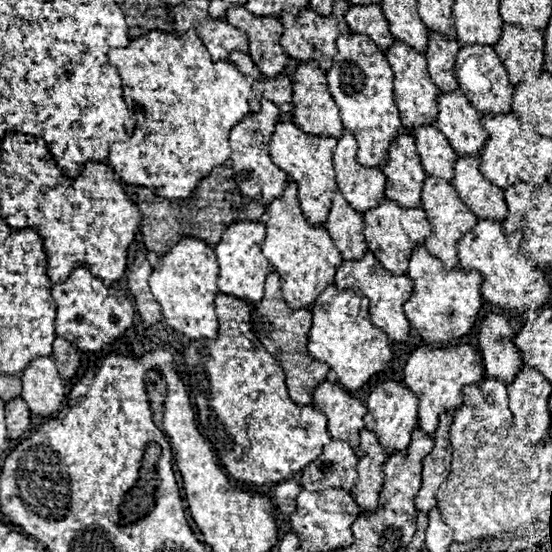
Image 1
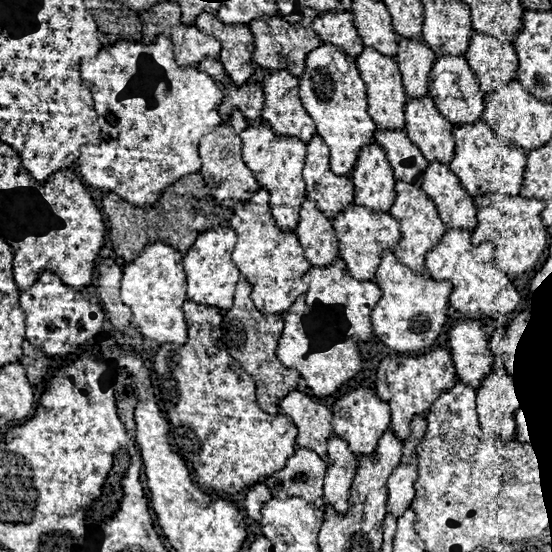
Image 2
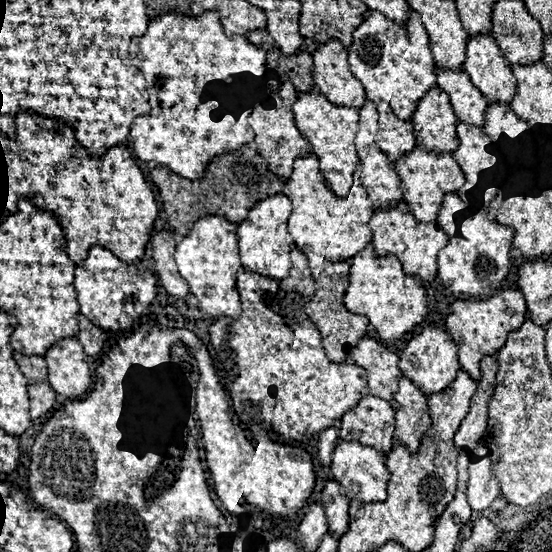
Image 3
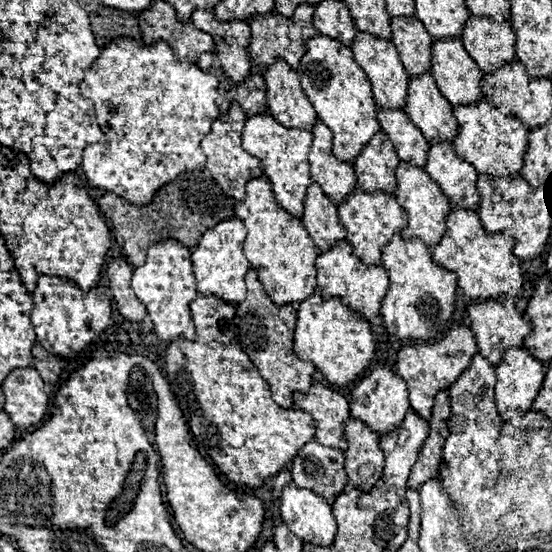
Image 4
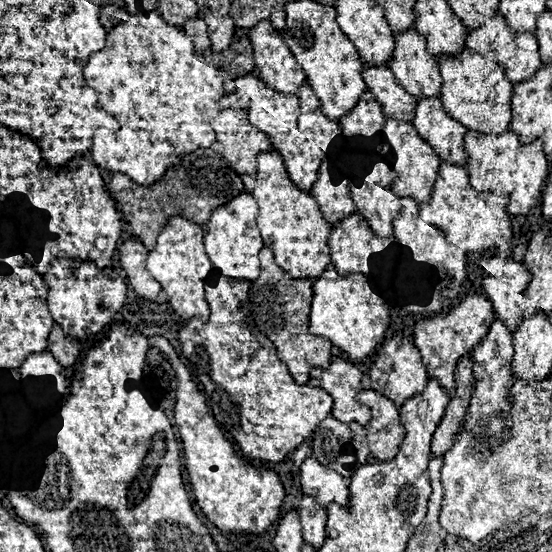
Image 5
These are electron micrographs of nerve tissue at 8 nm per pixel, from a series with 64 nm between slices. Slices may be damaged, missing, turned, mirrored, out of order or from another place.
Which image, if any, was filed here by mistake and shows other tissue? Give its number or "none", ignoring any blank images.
none

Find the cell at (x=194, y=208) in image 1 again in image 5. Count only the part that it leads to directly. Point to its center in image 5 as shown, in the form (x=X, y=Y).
(x=202, y=182)

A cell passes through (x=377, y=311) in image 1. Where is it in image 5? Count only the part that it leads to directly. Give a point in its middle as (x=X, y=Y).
(x=354, y=250)

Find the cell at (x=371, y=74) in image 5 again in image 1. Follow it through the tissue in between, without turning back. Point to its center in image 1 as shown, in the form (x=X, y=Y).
(x=437, y=158)

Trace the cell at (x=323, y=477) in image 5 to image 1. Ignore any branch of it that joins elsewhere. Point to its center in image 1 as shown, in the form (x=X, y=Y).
(x=323, y=521)

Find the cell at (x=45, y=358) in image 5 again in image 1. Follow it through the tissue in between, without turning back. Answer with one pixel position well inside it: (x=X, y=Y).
(x=42, y=390)

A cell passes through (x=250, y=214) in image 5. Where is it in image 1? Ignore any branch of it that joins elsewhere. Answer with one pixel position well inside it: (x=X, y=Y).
(x=244, y=270)

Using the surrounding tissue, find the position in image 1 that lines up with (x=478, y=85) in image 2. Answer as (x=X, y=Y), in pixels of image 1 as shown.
(x=507, y=69)

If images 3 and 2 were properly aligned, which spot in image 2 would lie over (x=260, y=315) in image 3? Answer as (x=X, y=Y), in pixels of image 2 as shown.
(x=204, y=338)

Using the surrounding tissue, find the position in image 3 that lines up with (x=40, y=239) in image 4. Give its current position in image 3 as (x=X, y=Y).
(x=86, y=206)

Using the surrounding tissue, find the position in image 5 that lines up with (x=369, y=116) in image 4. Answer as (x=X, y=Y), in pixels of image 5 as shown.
(x=356, y=82)

